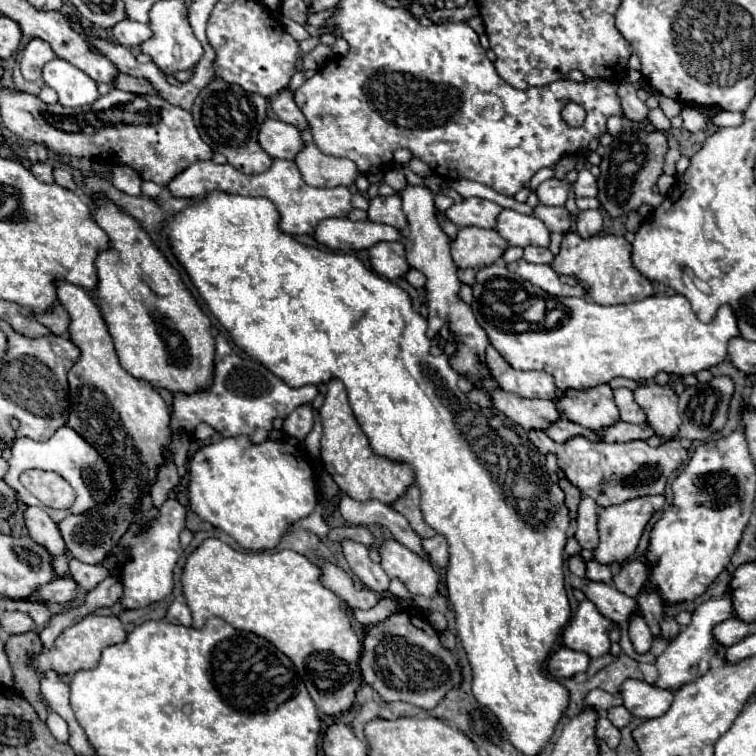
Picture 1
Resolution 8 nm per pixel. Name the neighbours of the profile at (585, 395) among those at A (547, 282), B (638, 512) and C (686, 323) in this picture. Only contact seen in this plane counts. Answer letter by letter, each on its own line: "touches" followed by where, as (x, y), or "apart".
A: apart
B: apart
C: touches (585, 387)

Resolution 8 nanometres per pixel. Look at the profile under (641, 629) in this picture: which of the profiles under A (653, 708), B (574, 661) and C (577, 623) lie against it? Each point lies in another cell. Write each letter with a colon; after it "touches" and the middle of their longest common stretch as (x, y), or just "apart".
A: apart
B: apart
C: apart

